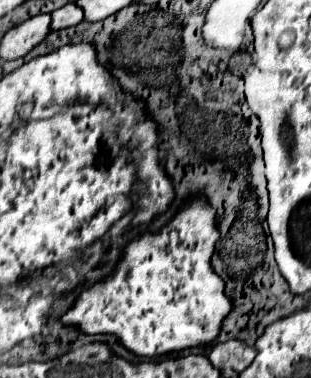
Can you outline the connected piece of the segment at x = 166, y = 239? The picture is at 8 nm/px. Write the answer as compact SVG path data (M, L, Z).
M197 198L181 208L159 234L145 234L135 238L125 248L119 270L107 282L83 290L75 306L61 320L65 324L77 324L87 334L115 334L127 350L149 358L215 340L221 328L221 320L231 310L231 302L223 294L223 280L211 270L209 264L215 242L219 238L213 214L213 208L203 198Z

